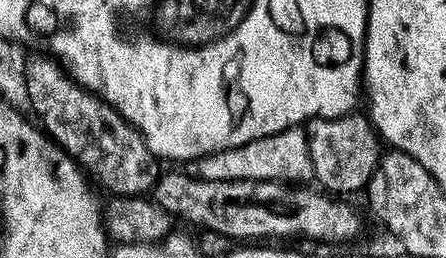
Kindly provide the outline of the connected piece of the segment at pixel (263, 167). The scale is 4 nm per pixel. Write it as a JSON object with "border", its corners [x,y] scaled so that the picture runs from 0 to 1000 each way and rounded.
{"border":[[[661,492],[612,516],[538,570],[496,578],[462,609],[442,612],[442,682],[457,702],[630,702],[686,709],[702,690],[704,651],[686,554],[684,496]]]}

